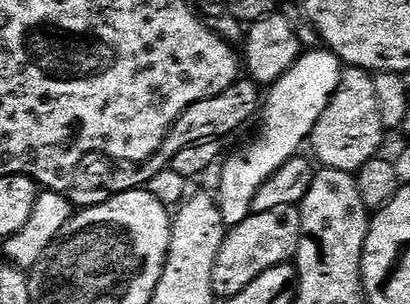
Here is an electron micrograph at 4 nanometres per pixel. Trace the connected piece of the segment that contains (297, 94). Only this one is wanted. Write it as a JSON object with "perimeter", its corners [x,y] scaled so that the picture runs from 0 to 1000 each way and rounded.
{"perimeter":[[[778,161],[754,178],[751,168],[734,174],[729,197],[676,270],[663,273],[639,336],[639,372],[629,388],[634,431],[607,474],[605,497],[598,507],[556,507],[544,523],[532,661],[549,747],[590,737],[590,724],[612,711],[629,618],[639,618],[639,605],[649,605],[649,592],[659,592],[659,579],[668,579],[688,539],[698,539],[698,526],[734,503],[732,477],[739,484],[754,464],[761,424],[807,339],[817,293],[824,289],[834,207],[807,164]]]}

